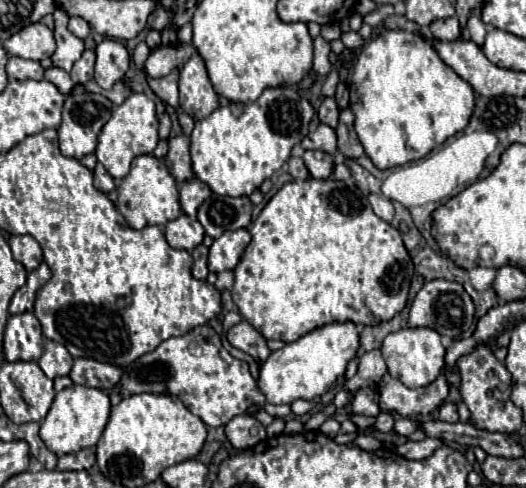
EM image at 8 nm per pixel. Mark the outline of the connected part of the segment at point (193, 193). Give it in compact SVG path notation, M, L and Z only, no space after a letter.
M196 178L186 180L186 182L182 182L182 186L180 186L180 206L182 206L182 210L184 210L190 218L196 218L198 206L200 206L210 194L212 194L212 192L210 192L210 188L208 188L204 182L200 182L200 180L196 180Z

